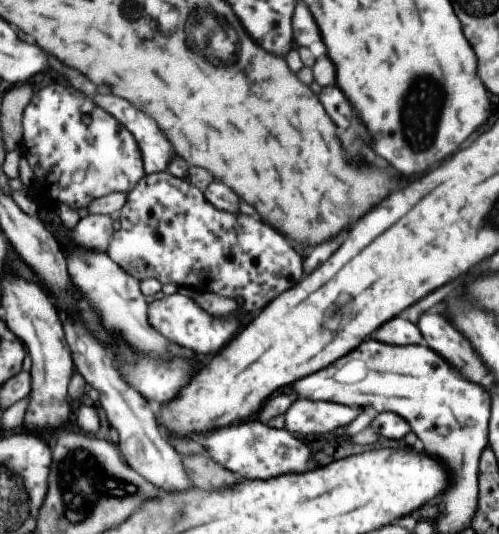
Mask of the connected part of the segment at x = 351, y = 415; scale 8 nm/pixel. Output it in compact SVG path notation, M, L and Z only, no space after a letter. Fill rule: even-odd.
M293 401L285 411L285 429L293 435L313 435L313 433L329 433L329 429L343 427L351 419L355 419L355 409L343 407L337 403L325 401Z

